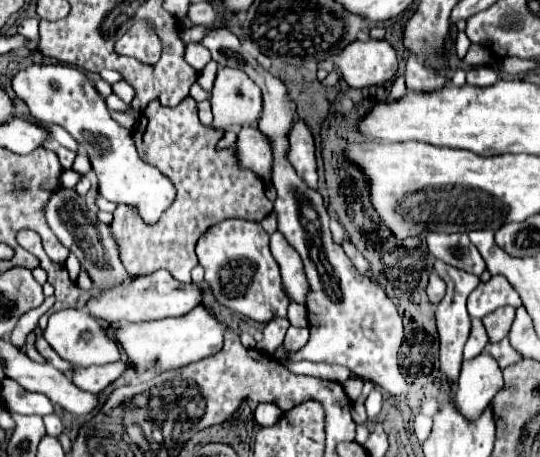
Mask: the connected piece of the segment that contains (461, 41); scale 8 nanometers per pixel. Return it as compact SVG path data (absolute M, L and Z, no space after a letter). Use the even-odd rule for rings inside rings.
M458 31L458 33L456 33L456 39L454 39L454 45L456 45L456 52L458 57L462 59L462 57L466 55L468 47L470 47L470 39L466 37L466 33L464 33L464 31Z

